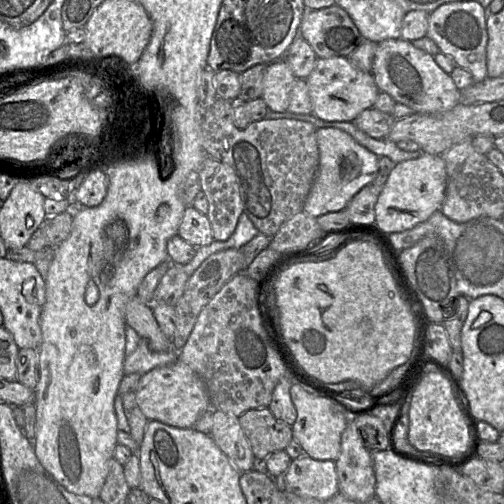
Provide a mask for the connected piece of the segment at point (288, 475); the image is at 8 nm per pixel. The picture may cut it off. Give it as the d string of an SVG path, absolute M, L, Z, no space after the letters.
M309 456L293 459L280 480L282 487L301 497L326 501L339 493L335 461L319 461Z

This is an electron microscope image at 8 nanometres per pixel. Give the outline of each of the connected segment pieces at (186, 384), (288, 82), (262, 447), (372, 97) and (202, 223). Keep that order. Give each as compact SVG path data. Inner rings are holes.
M180 360L170 366L154 368L142 375L135 394L137 404L148 420L176 428L192 428L205 411L212 409L205 384Z
M285 60L268 64L264 71L261 98L269 111L284 113L288 109L289 95L296 80Z
M269 408L248 410L239 417L239 422L258 462L264 462L275 452L284 451L293 439L291 426L279 421Z
M347 57L317 58L315 67L305 79L312 103L312 114L327 122L352 122L365 109L373 107L380 92L371 72L355 68Z
M192 205L185 208L178 236L196 248L207 246L214 240L207 215L199 212Z

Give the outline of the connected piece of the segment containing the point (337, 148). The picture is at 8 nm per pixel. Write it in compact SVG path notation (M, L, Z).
M316 129L316 141L319 149L318 169L302 210L313 218L346 209L351 199L371 184L379 172L379 157L340 129Z

